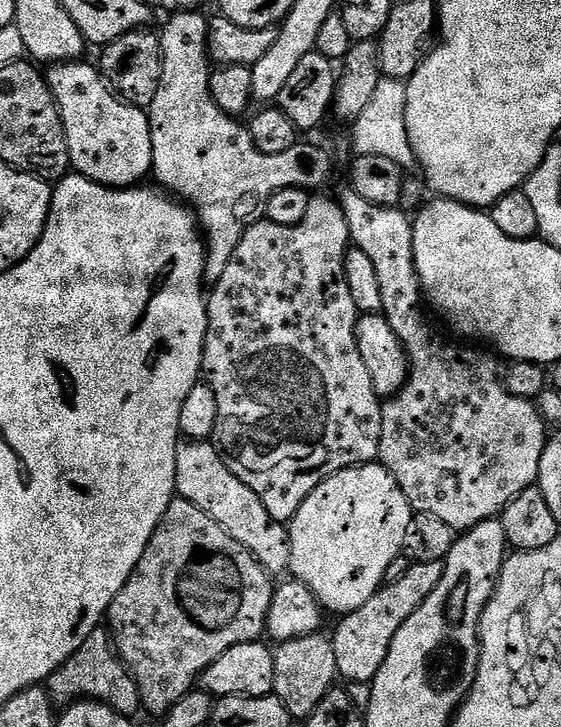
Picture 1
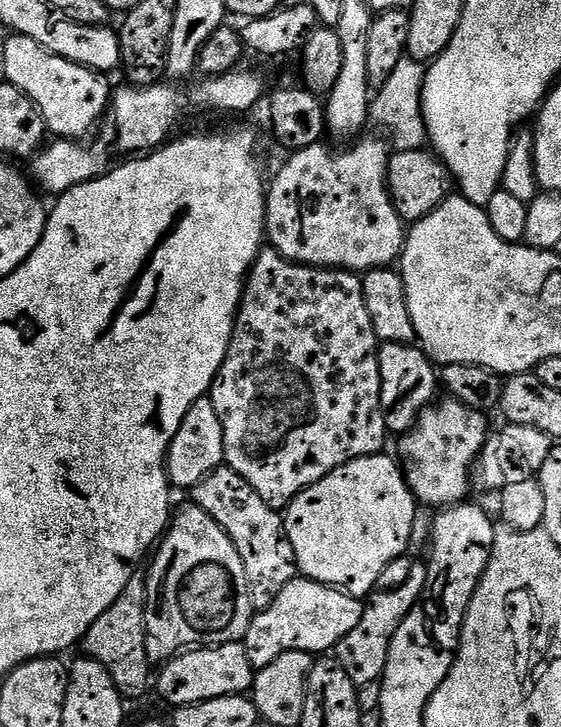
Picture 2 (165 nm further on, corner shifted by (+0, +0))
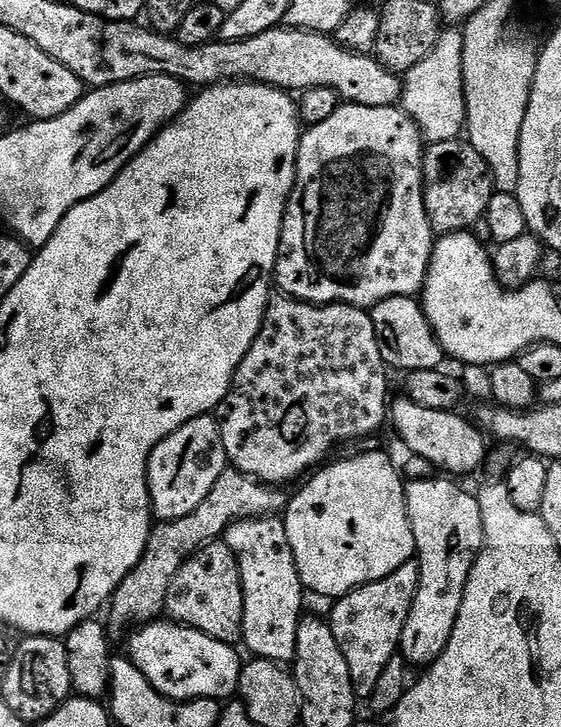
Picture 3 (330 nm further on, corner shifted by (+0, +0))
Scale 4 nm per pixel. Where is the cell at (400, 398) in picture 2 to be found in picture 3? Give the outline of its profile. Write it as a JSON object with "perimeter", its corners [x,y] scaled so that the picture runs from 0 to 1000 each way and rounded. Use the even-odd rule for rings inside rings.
{"perimeter":[[[725,547],[701,549],[695,556],[695,583],[706,587],[713,605],[749,633],[786,644],[786,651],[813,655],[834,655],[865,640],[866,618],[863,619],[865,596],[840,576],[820,572],[818,565],[790,567],[765,564],[745,553]]]}

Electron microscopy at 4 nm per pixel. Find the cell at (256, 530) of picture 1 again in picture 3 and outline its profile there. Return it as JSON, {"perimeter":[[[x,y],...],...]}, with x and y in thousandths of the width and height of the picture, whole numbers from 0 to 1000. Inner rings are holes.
{"perimeter":[[[449,710],[442,715],[415,715],[396,739],[398,747],[410,751],[428,780],[435,849],[431,850],[431,886],[449,895],[451,904],[487,908],[492,913],[519,915],[528,906],[528,879],[538,851],[545,810],[535,798],[524,757],[517,757],[517,740],[510,740],[504,714],[492,710]]]}

